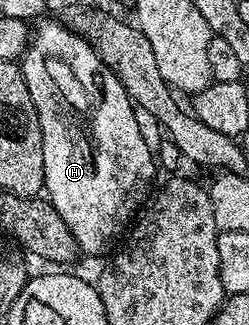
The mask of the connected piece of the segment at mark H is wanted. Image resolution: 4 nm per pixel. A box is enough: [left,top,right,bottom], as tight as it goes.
[20,20,156,256]

